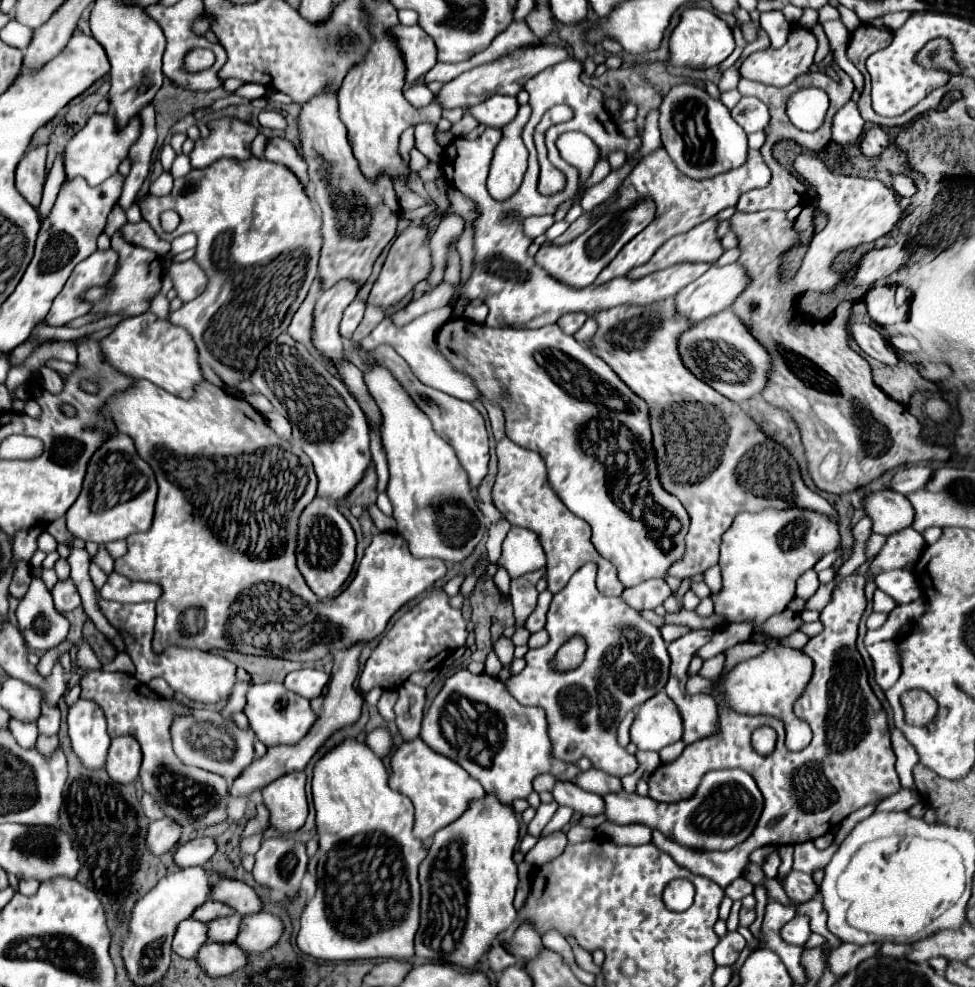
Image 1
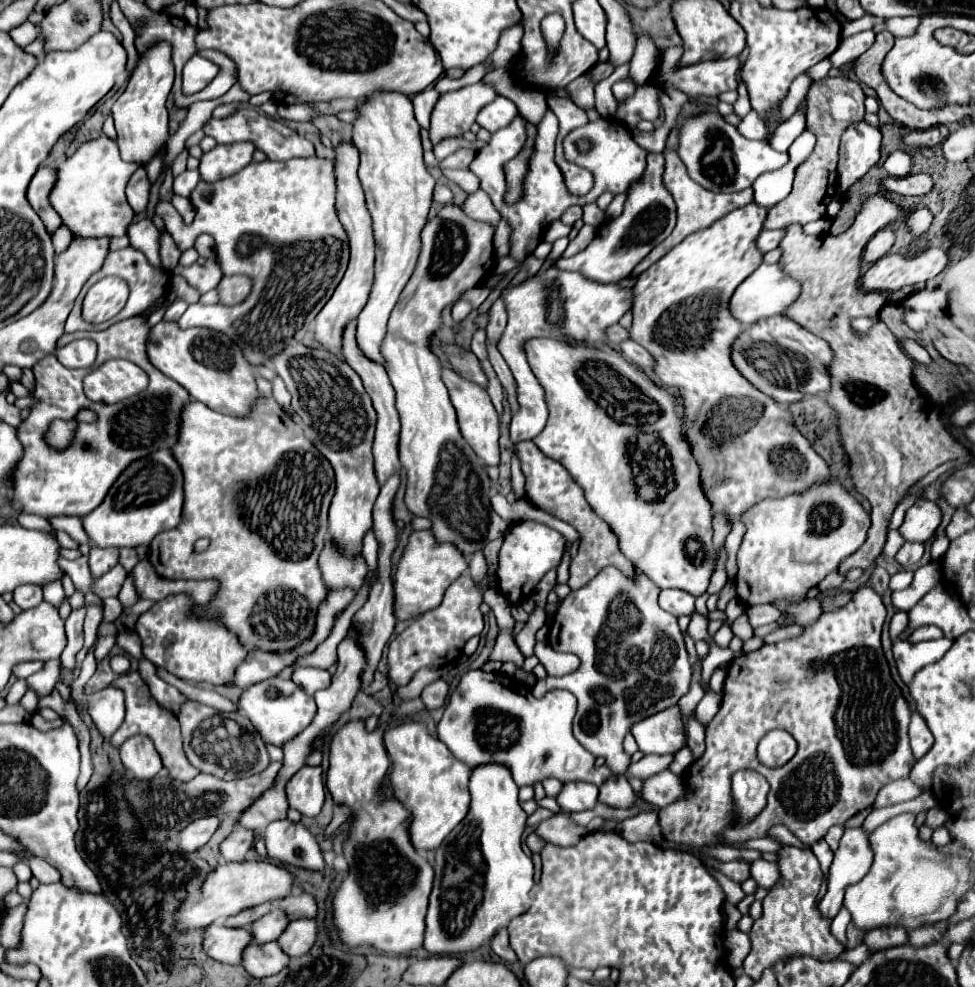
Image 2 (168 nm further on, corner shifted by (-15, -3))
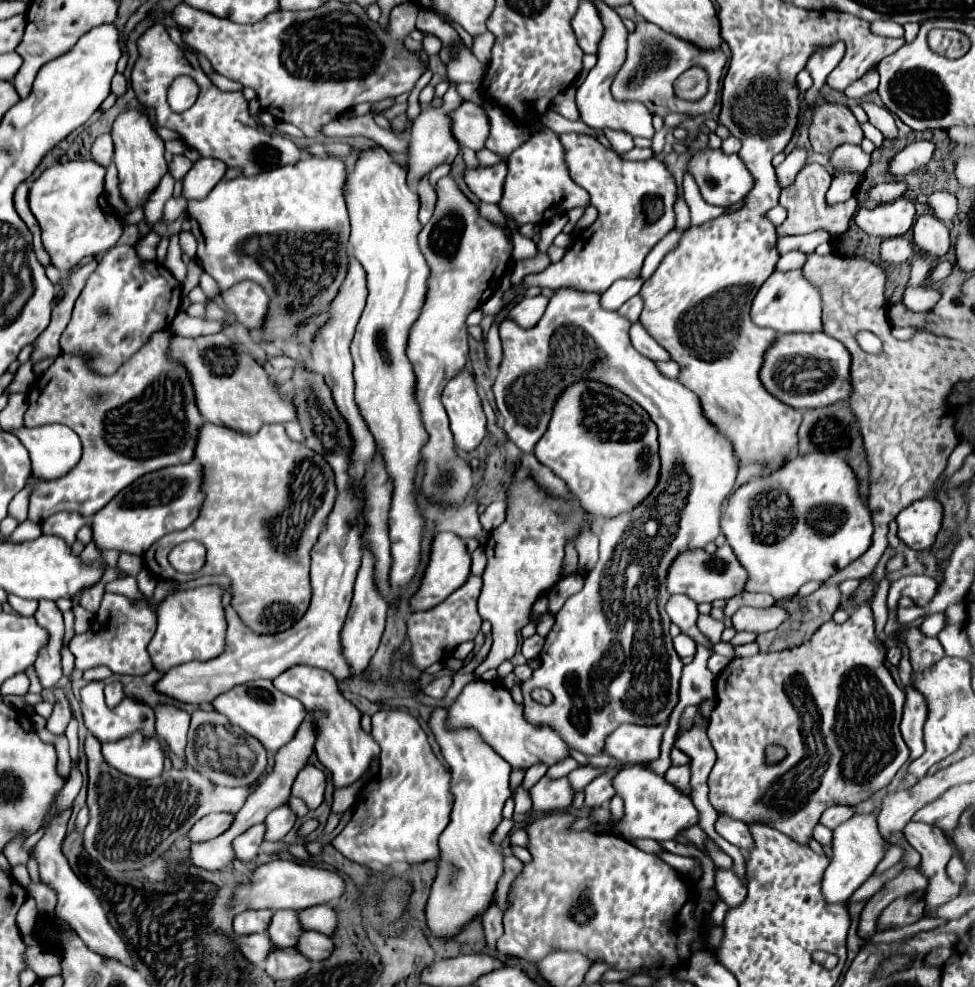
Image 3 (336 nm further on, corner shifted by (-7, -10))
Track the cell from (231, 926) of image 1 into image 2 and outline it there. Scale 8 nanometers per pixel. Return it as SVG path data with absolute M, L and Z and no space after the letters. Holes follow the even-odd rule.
M274 909L268 915L264 915L264 919L258 919L252 925L252 935L256 935L258 943L268 943L268 941L276 941L288 927L290 919L286 915L286 911L282 909Z

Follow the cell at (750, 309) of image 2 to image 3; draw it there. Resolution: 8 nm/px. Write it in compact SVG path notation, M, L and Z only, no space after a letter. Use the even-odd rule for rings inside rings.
M800 270L790 272L772 272L770 278L760 286L756 298L750 306L750 318L756 326L772 328L780 334L788 332L816 332L822 328L820 322L820 294L818 290L802 276Z

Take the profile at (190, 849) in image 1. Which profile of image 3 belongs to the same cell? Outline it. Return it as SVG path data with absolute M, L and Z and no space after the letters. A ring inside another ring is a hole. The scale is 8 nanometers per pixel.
M264 824L252 826L250 830L246 830L244 834L240 834L234 842L232 842L232 850L236 860L240 862L250 862L256 858L260 844L264 840Z

